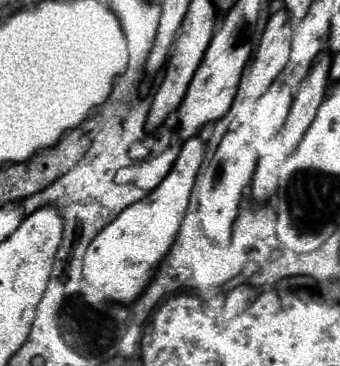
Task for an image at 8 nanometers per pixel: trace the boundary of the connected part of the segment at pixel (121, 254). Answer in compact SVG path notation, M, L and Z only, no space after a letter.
M200 135L186 139L168 177L154 191L150 191L148 197L126 207L92 239L84 255L84 279L106 299L132 303L144 291L156 265L162 261L180 229L196 173L204 161L204 153L206 143Z

